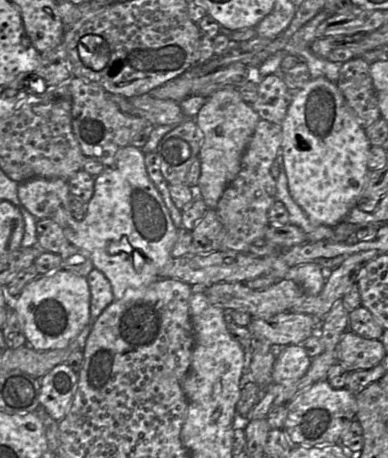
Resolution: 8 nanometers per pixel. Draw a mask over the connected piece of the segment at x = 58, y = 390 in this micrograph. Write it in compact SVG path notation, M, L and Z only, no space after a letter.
M66 363L56 365L40 379L40 405L53 419L60 421L67 414L78 379L78 373Z

